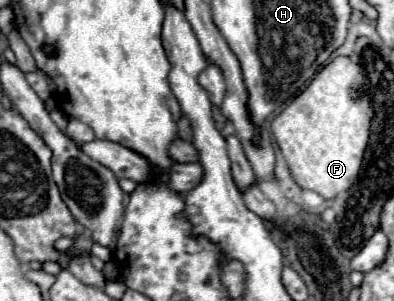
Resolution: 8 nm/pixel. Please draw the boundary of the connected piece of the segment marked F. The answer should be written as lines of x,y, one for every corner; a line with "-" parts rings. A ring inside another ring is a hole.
335,57
329,65
325,65
315,79
309,83
309,87
297,95
271,123
271,131
275,135
275,141
291,169
293,179
299,187
311,189
319,193
325,199
333,199
341,191
347,191
359,177
363,155
369,143
369,127
371,127
371,99
365,85
365,77
359,71
359,65
351,57

